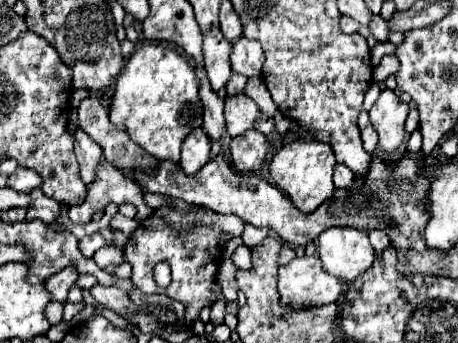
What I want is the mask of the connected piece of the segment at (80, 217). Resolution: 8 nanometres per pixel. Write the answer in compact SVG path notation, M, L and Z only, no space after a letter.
M102 161L98 167L98 177L88 189L86 201L82 205L70 207L68 217L72 223L88 223L92 221L92 215L96 211L104 211L108 203L136 205L135 219L140 223L154 212L154 209L145 204L140 187L132 179L128 179L120 169L114 169L112 165Z

